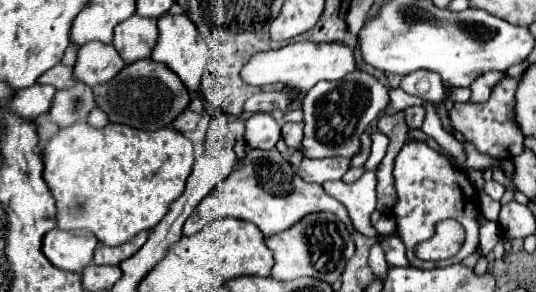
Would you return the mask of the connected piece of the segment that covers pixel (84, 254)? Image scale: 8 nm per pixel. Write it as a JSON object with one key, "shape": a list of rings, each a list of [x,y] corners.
{"shape":[[[52,229],[44,237],[42,251],[58,269],[80,273],[94,257],[98,239],[90,231]]]}

